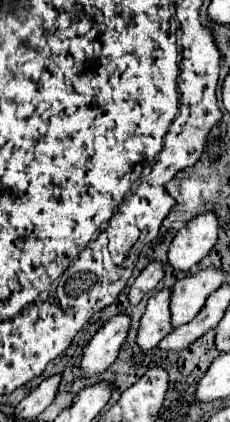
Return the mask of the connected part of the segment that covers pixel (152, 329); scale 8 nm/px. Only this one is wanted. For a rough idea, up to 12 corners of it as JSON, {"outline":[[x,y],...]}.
{"outline":[[170,291],[148,299],[136,345],[150,351],[170,329]]}

